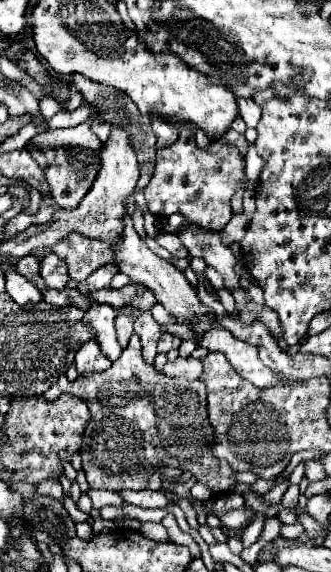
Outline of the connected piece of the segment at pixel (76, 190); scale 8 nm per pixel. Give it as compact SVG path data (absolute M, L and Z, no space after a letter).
M29 144L27 150L31 152L31 156L35 158L35 162L41 166L41 170L45 172L45 178L51 186L51 196L55 200L55 204L59 208L65 210L73 210L79 206L79 202L83 200L85 192L89 192L89 186L93 186L93 180L97 178L99 172L99 156L97 158L73 158L67 150L71 146L47 146L43 150L39 150L37 146Z

